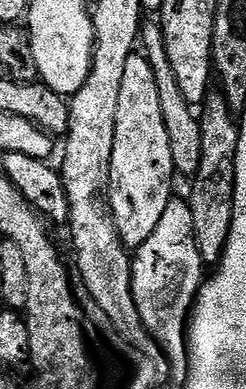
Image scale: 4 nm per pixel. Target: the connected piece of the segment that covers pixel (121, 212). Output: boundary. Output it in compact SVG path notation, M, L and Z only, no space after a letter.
M133 54L126 62L124 73L122 74L122 87L118 93L118 122L114 130L114 158L110 158L110 206L114 210L114 226L118 226L118 234L122 238L125 248L135 250L142 246L142 242L146 242L146 238L150 238L150 234L154 234L158 222L162 219L162 214L166 210L166 206L174 198L172 192L172 180L177 179L176 167L174 166L174 158L170 155L170 137L166 134L166 121L162 119L162 105L158 102L158 85L154 82L154 70L150 66L148 57L143 54Z

